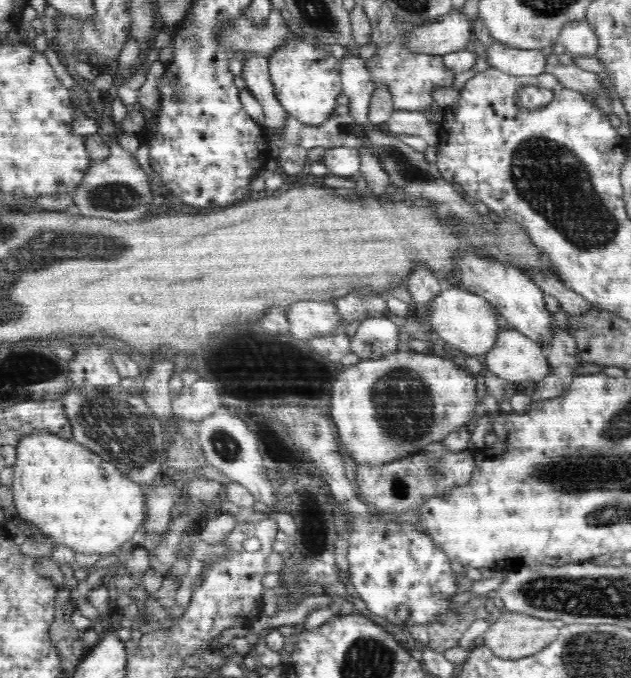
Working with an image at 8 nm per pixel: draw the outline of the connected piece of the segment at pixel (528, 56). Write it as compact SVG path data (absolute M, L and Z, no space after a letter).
M494 42L488 48L481 48L480 53L487 59L491 68L514 76L536 76L547 72L547 58L542 50L523 50L509 48Z

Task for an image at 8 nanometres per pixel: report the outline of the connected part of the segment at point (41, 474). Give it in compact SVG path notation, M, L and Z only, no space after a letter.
M34 430L18 442L13 471L11 486L17 521L34 524L44 537L52 539L58 546L66 546L75 554L117 554L122 545L129 543L134 533L145 522L147 505L140 489L141 484L132 482L120 474L111 462L102 460L74 440L54 436L45 430Z

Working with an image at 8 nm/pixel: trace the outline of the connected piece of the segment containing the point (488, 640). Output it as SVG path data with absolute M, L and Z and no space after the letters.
M503 611L481 636L484 645L498 658L518 660L533 656L547 648L559 636L559 629L554 627L552 620L544 620L518 612Z

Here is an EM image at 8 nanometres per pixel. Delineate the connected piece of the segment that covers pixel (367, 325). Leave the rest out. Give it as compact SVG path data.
M371 314L359 324L356 333L350 340L350 345L352 345L352 352L358 354L361 359L377 359L391 352L398 351L399 340L398 327L388 318L388 314L379 315L378 317Z

